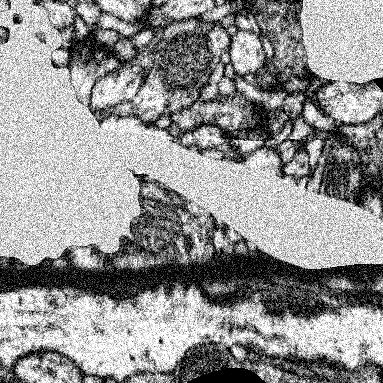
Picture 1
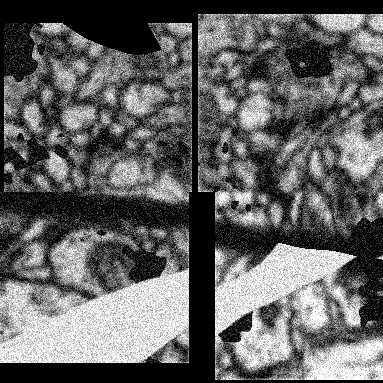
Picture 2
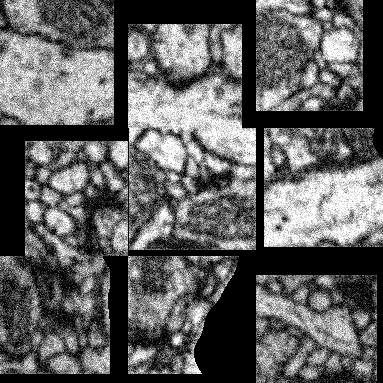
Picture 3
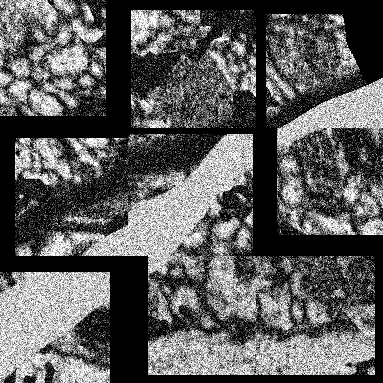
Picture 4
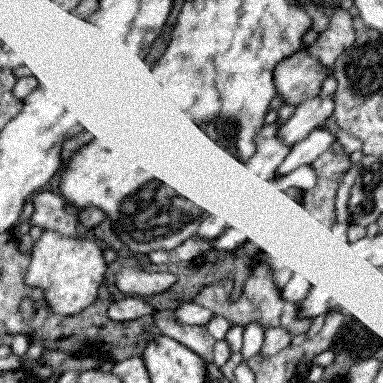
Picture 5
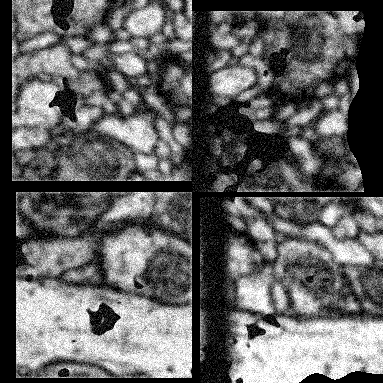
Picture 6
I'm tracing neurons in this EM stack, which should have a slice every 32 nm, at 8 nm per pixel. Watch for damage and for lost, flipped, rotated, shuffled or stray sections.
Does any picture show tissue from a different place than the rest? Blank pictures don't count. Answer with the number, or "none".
5

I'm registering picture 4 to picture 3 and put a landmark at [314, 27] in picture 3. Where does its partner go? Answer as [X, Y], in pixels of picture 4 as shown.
[229, 65]

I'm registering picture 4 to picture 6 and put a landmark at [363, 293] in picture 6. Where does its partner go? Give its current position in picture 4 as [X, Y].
[348, 280]

